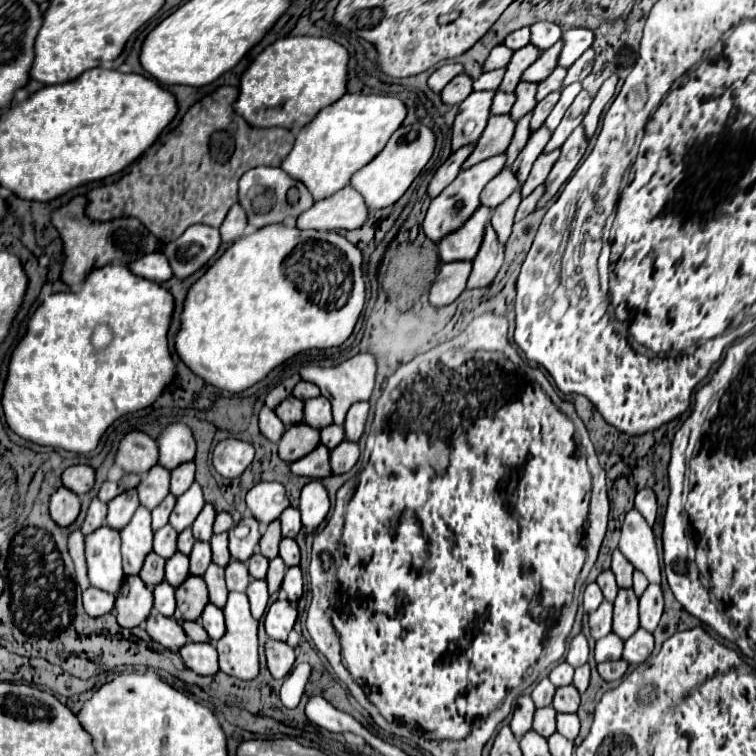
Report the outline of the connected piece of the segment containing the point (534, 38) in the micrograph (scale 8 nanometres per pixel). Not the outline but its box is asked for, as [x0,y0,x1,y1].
[530,21,562,51]

